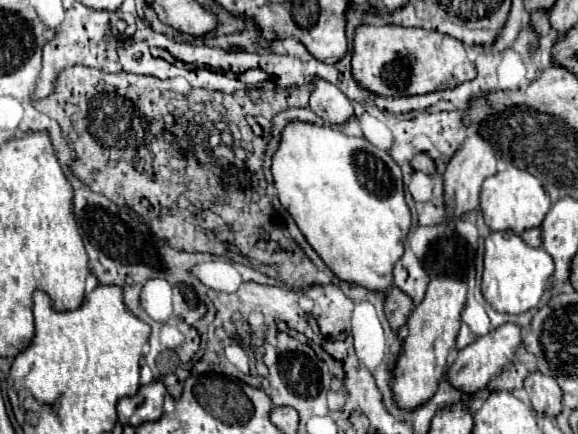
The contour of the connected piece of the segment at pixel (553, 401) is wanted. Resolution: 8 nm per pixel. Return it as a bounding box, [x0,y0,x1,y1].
[524,371,562,417]

